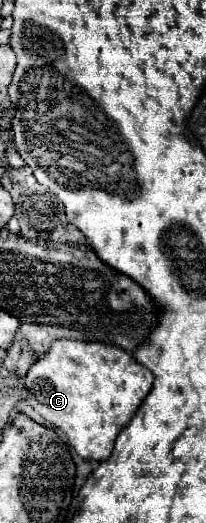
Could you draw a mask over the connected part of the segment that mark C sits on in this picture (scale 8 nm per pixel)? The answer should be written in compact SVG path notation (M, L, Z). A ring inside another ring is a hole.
M59 338L53 342L51 350L43 354L27 374L27 400L33 406L33 410L49 424L63 430L69 438L69 444L77 450L77 454L85 460L107 460L117 434L121 428L131 420L131 416L137 412L139 404L145 400L153 384L153 374L149 368L135 362L135 358L117 348L107 346L101 342L79 342L79 340L65 340Z

